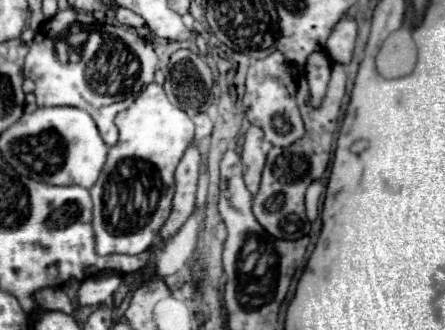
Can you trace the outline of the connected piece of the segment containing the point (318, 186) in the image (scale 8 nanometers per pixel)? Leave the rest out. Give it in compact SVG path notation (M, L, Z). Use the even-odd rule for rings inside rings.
M314 182L314 184L308 188L308 194L306 194L306 214L308 214L308 220L310 220L310 222L314 222L316 216L318 216L318 202L320 202L322 192L324 192L322 182Z

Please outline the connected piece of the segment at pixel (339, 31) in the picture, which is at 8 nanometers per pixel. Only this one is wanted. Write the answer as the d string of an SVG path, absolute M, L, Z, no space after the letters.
M344 18L344 22L340 22L340 26L336 26L336 30L332 32L332 38L328 38L330 58L340 64L348 64L352 58L354 40L356 40L356 22Z

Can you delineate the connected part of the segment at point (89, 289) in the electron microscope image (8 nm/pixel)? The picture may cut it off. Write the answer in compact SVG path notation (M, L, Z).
M104 272L94 278L88 278L80 286L76 294L76 302L78 306L98 306L108 298L112 298L120 284L122 284L122 278L112 272Z

